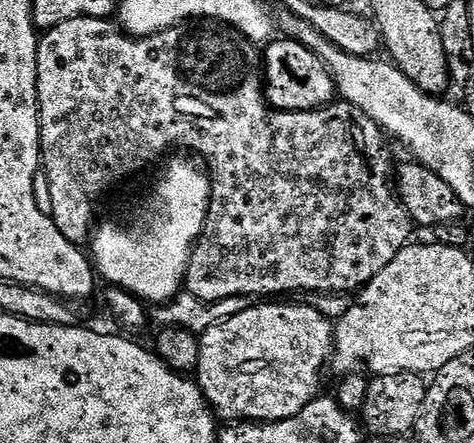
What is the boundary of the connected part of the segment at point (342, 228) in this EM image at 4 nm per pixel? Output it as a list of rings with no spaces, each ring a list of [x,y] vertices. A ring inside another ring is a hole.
[[[84,17],[81,24],[83,27],[80,28],[79,34],[71,34],[72,23],[65,22],[59,27],[46,31],[39,40],[37,100],[39,101],[39,149],[42,171],[46,173],[49,170],[57,170],[57,150],[69,148],[69,142],[67,142],[67,140],[71,140],[69,132],[75,130],[75,118],[79,118],[79,114],[83,110],[95,112],[95,108],[107,108],[107,136],[109,136],[107,142],[111,142],[109,144],[111,148],[121,148],[123,142],[125,144],[129,142],[129,140],[123,140],[123,136],[129,136],[123,132],[147,132],[147,134],[155,134],[155,136],[157,136],[157,132],[163,132],[163,134],[171,132],[176,136],[176,138],[169,138],[165,147],[161,146],[161,152],[151,152],[149,146],[143,146],[143,156],[137,158],[140,172],[146,171],[151,165],[158,163],[168,152],[174,151],[177,146],[177,138],[180,141],[195,138],[200,152],[205,157],[211,158],[211,170],[209,169],[211,206],[207,209],[207,222],[203,226],[203,233],[200,234],[197,245],[192,249],[191,259],[187,265],[186,293],[192,294],[197,300],[203,302],[223,301],[227,297],[267,300],[270,299],[267,298],[270,294],[295,296],[300,292],[350,295],[371,282],[373,276],[377,276],[377,272],[381,272],[381,268],[385,268],[385,264],[389,264],[389,260],[393,260],[393,256],[397,256],[397,252],[404,250],[412,241],[412,218],[409,211],[403,206],[396,187],[393,185],[391,150],[387,147],[388,135],[365,112],[359,111],[358,108],[342,100],[336,101],[326,109],[296,110],[294,112],[275,109],[267,100],[265,82],[262,77],[243,78],[243,75],[254,70],[255,61],[257,63],[260,61],[260,47],[256,43],[250,42],[244,34],[237,32],[232,26],[225,26],[221,22],[195,20],[190,24],[180,24],[170,30],[164,30],[162,34],[154,34],[152,38],[132,38],[126,32],[115,34],[116,27],[114,25],[112,25],[113,27],[103,27],[105,22],[101,18]],[[319,166],[323,166],[323,170],[327,170],[327,174],[331,174],[331,178],[327,178],[327,174],[323,174],[323,186],[327,186],[327,190],[323,190],[323,194],[327,194],[327,198],[323,198],[323,214],[319,214],[319,190],[315,190],[315,186],[319,186],[319,178],[315,178],[315,174],[319,174]]]

